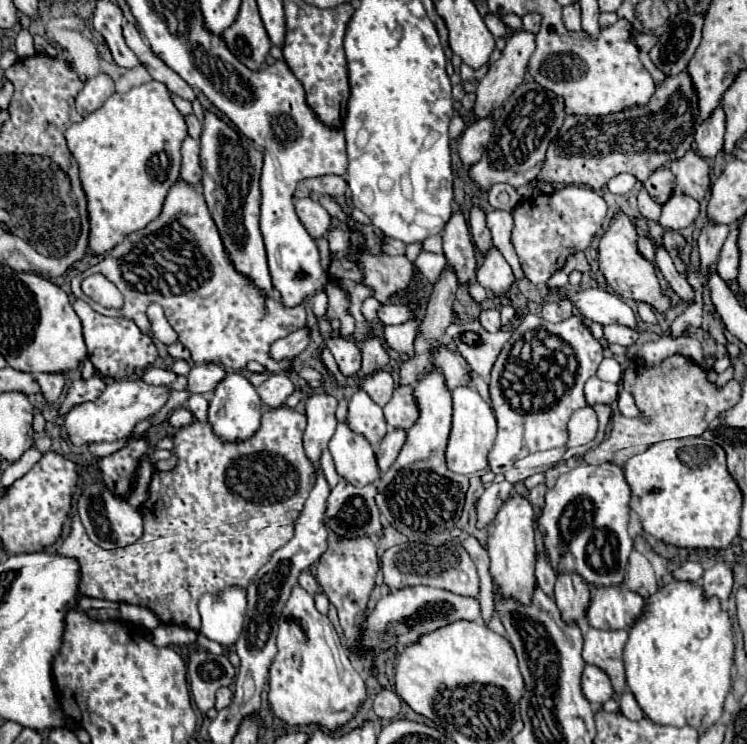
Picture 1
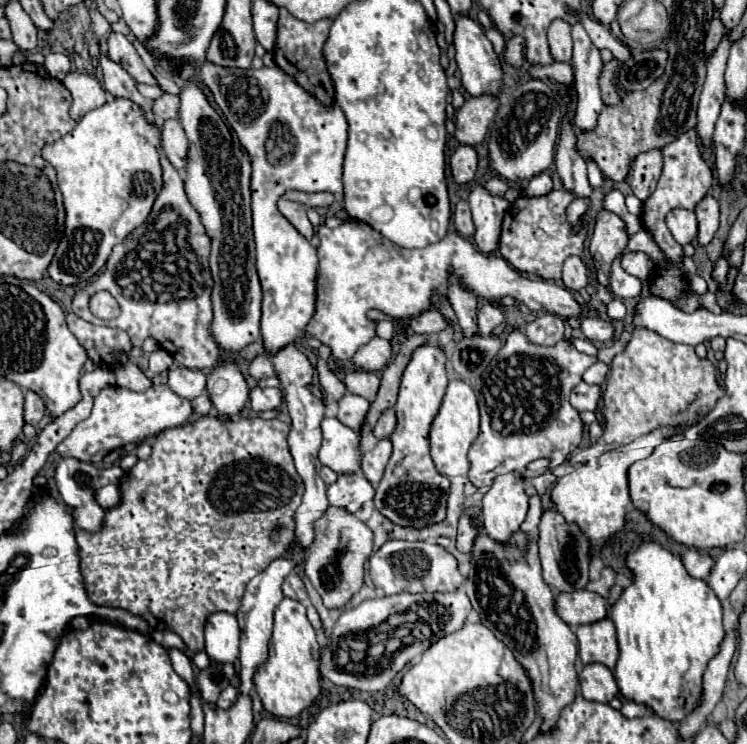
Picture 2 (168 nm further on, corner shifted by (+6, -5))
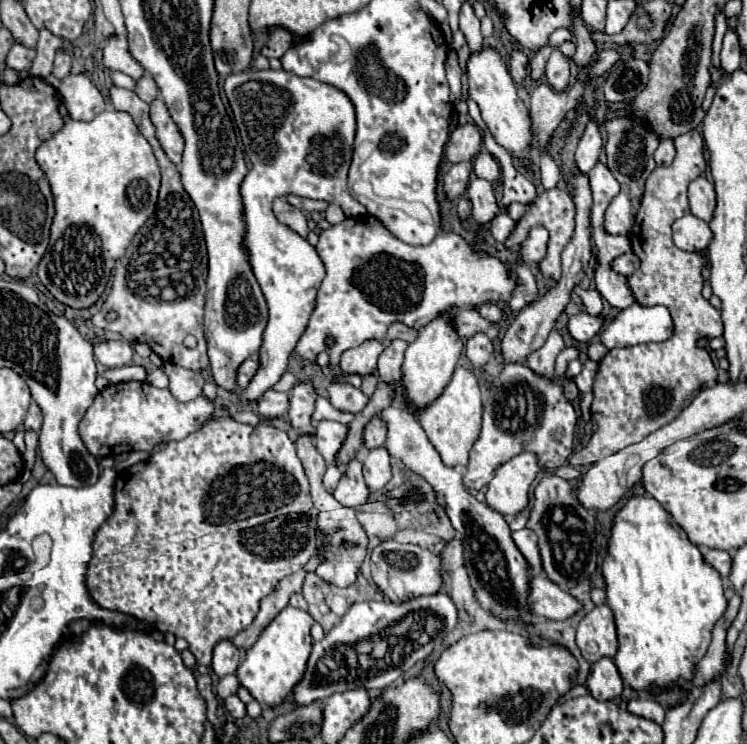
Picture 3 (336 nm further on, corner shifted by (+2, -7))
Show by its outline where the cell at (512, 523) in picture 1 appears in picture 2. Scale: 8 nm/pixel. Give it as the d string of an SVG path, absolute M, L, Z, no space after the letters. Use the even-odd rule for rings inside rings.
M508 472L496 476L490 490L482 496L482 522L486 534L496 542L508 542L512 534L520 528L528 512L528 496L524 492L524 478L518 472Z

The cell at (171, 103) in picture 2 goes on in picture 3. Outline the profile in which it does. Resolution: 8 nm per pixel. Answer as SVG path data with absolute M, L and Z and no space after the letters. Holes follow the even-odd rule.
M146 76L146 78L140 78L140 80L138 80L136 94L138 94L146 104L148 104L148 102L152 104L154 98L160 96L160 88L156 86L156 82L154 82L150 76Z

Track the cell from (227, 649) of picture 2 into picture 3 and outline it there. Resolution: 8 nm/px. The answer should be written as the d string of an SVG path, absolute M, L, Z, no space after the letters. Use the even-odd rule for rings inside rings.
M224 638L214 646L214 656L212 656L212 670L216 672L216 676L228 676L234 674L236 668L240 664L240 650L238 646Z

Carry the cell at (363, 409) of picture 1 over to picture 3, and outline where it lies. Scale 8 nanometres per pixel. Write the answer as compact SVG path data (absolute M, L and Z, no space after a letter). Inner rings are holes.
M336 382L336 384L330 384L328 386L328 394L330 394L330 402L334 408L338 408L340 412L350 412L350 414L358 414L366 404L368 404L368 398L362 394L362 390L354 388L352 384L342 384L342 382Z

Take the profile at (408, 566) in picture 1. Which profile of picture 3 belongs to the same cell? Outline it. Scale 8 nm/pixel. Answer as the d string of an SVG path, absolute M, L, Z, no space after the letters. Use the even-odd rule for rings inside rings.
M386 540L378 544L372 552L372 580L394 604L402 604L414 596L436 594L442 588L442 560L438 554L416 544Z

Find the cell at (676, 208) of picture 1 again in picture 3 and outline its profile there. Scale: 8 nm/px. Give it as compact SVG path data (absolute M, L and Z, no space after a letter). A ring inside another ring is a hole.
M692 214L678 218L674 222L672 230L674 230L674 244L680 250L688 250L688 252L706 250L710 244L710 238L712 238L710 226Z

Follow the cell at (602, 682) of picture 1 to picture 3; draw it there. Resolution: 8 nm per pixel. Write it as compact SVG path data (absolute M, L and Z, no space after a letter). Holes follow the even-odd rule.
M602 658L596 664L592 664L586 688L600 702L614 700L622 694L622 678L612 658Z

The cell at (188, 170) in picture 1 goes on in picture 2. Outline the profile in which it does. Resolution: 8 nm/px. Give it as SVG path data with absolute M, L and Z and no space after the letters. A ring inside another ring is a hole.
M164 120L162 124L162 150L172 162L178 172L186 168L186 154L188 154L188 140L178 120Z

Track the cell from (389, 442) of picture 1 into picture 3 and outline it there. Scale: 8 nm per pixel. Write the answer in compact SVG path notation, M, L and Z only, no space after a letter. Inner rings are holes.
M384 446L372 448L364 460L364 480L370 492L380 490L392 478L390 472L390 454Z

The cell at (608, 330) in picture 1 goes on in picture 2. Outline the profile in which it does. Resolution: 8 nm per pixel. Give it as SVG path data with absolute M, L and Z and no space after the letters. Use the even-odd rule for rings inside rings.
M582 318L580 330L592 342L608 342L614 338L612 322L600 320L600 318Z

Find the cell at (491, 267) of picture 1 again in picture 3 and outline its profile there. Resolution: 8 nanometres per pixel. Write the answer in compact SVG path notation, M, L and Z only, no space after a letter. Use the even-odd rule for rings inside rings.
M472 178L468 184L468 198L472 202L472 218L480 228L484 228L484 224L490 224L498 214L508 212L508 208L502 208L498 204L492 182L488 180Z

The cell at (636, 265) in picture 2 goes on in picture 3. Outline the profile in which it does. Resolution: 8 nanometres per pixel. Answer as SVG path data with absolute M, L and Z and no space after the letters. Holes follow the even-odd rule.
M630 250L630 252L626 252L624 256L616 258L614 264L612 264L612 268L614 268L616 272L624 274L624 276L632 276L632 274L640 268L640 260L638 260L638 256Z

